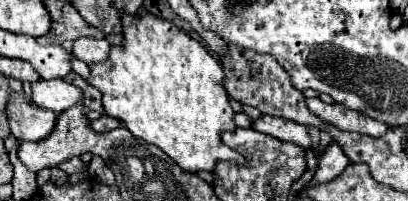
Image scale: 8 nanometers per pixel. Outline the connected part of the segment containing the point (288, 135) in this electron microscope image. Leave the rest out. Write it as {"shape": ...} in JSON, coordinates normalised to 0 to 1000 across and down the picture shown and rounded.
{"shape":[[[642,572],[637,592],[618,602],[618,642],[637,652],[637,662],[652,662],[652,672],[667,672],[667,682],[691,692],[691,701],[730,711],[745,741],[755,741],[765,721],[750,632],[740,632],[735,612],[721,612],[721,602],[701,602],[691,582]]]}

